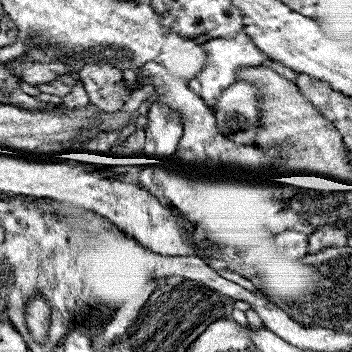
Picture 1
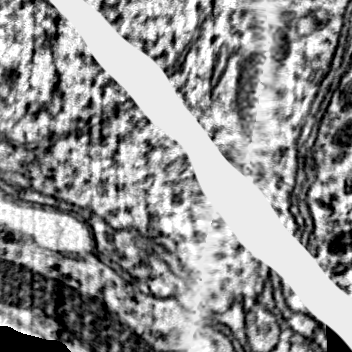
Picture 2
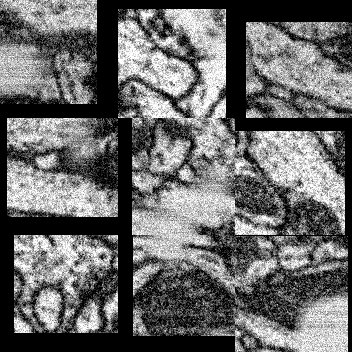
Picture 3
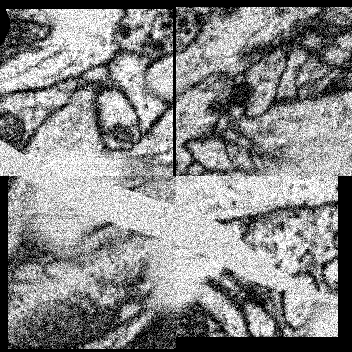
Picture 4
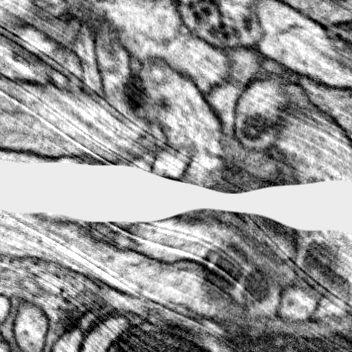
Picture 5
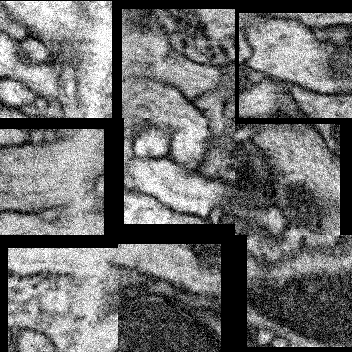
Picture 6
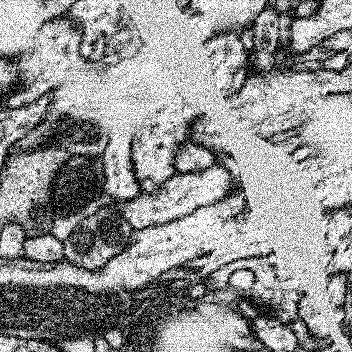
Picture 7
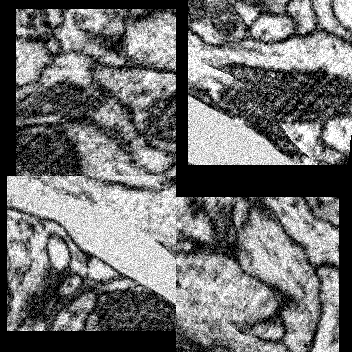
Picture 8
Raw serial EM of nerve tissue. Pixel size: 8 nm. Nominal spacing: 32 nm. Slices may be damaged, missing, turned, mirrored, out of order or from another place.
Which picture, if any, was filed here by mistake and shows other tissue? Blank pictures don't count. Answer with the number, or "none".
2

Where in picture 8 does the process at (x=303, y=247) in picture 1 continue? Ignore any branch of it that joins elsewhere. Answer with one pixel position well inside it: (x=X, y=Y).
(x=267, y=29)

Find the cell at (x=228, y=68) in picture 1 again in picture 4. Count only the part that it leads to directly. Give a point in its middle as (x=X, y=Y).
(x=128, y=73)

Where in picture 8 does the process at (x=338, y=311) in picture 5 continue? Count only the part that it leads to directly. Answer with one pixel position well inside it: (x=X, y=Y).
(x=300, y=6)

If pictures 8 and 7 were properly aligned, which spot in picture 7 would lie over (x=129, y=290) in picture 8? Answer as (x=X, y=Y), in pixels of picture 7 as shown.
(x=187, y=281)

